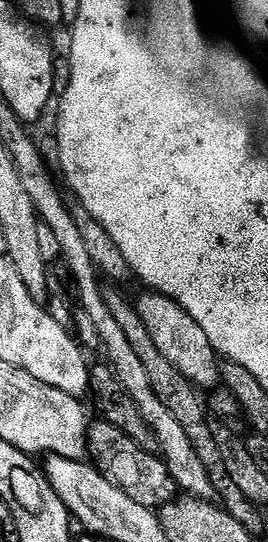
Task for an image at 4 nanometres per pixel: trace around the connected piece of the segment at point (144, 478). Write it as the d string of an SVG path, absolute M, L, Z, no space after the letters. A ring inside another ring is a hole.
M99 421L88 428L88 455L97 471L110 485L122 489L130 501L149 509L159 509L177 498L178 488L170 477L170 469L159 454L151 455L148 449L142 449L122 429L112 423ZM93 459L93 460L92 460Z

